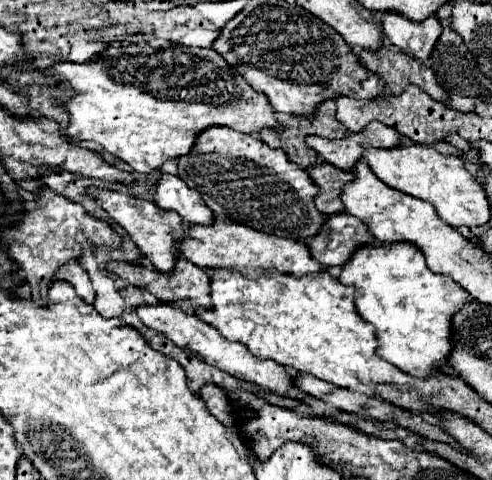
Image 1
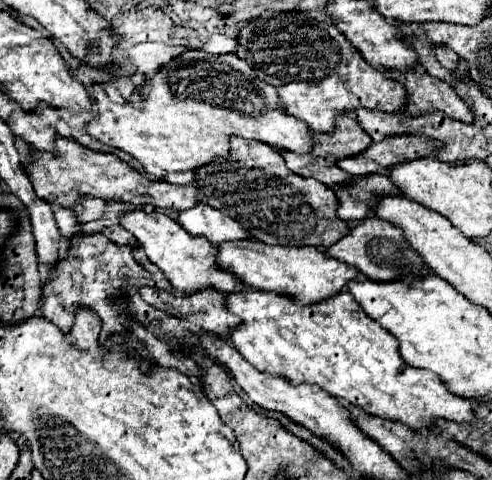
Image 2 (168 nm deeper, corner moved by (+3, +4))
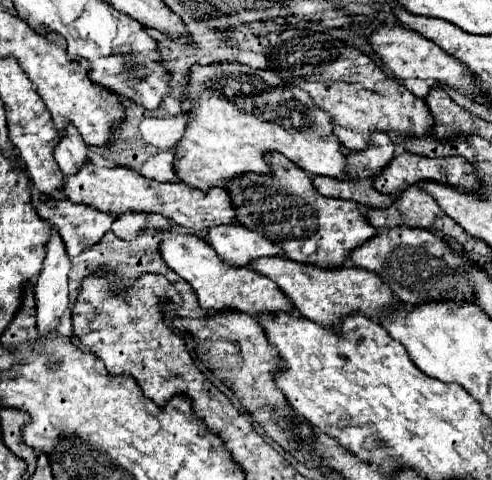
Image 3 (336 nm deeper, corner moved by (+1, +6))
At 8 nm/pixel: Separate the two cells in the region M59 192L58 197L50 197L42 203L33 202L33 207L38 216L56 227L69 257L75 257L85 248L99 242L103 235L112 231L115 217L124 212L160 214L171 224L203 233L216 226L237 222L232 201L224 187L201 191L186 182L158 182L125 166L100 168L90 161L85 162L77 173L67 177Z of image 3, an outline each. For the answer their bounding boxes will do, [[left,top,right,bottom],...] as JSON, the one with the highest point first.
[[59,161,237,233],[33,196,115,257]]

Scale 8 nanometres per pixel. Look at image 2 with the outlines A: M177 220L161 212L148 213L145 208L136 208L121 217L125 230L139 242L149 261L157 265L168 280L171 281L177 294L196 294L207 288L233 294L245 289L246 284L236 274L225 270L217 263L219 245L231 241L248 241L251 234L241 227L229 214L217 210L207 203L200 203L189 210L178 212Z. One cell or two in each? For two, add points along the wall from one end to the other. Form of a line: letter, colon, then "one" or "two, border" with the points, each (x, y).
A: two, border (176, 220), (192, 235), (204, 237), (217, 247)

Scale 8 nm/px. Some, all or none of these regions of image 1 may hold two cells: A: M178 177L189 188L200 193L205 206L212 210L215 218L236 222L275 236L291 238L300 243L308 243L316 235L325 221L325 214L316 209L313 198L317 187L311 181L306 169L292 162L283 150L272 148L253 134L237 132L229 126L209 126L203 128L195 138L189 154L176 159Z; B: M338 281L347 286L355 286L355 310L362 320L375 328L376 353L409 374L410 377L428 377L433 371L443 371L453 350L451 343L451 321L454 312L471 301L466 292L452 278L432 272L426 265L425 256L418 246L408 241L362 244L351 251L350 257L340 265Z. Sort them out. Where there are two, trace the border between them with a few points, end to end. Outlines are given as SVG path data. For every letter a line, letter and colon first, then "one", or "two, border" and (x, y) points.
A: one
B: one

